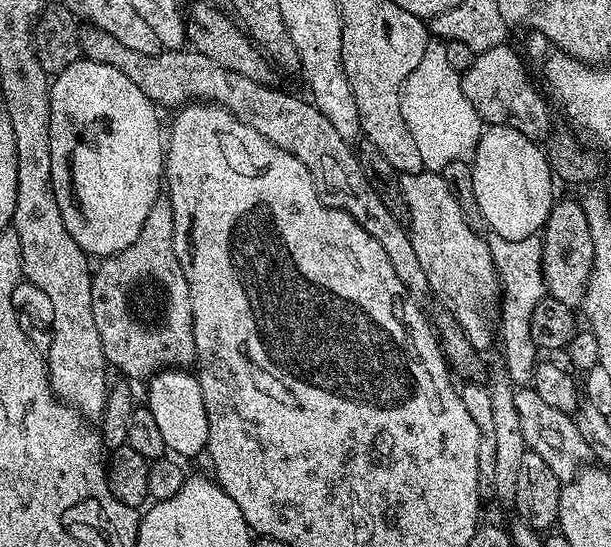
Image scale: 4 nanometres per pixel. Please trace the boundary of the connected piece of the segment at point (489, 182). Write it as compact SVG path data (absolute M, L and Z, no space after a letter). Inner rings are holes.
M487 126L472 158L473 193L477 212L483 215L492 233L516 242L537 234L546 223L554 204L554 174L547 154L535 140L508 126Z

